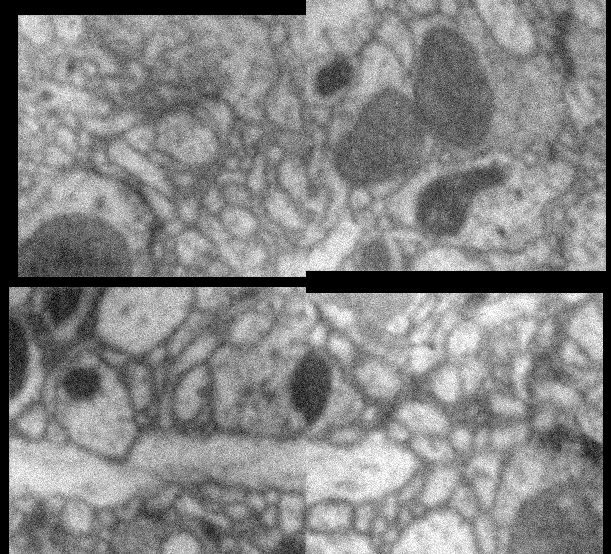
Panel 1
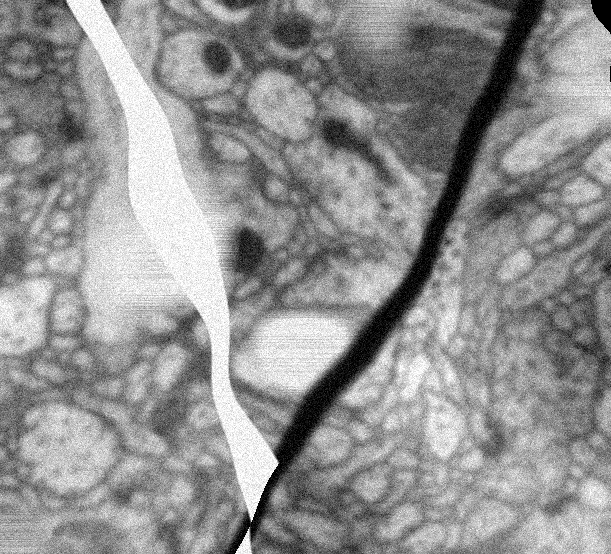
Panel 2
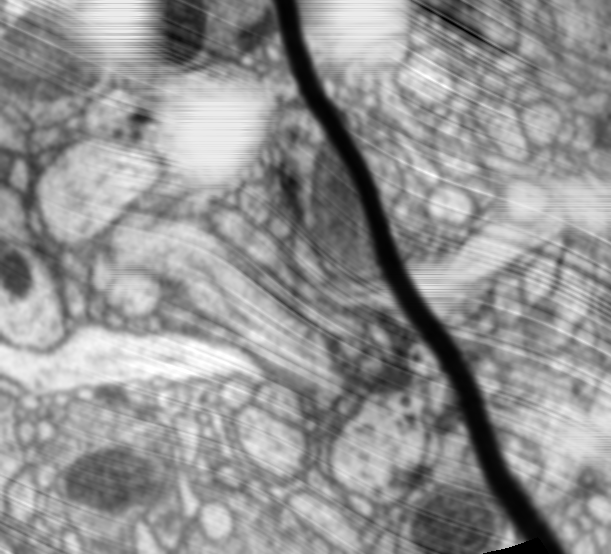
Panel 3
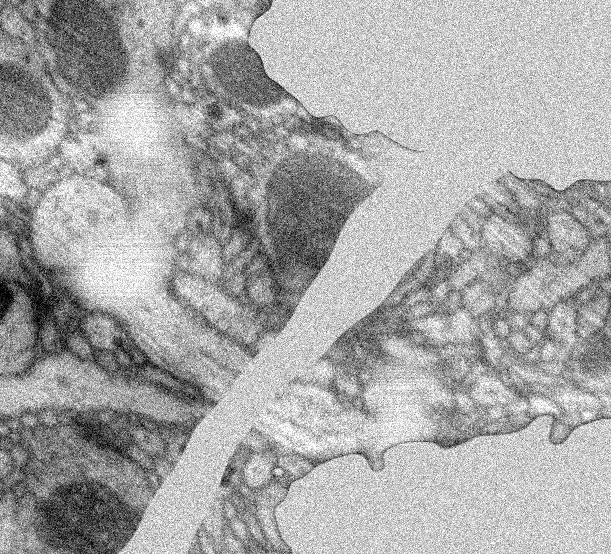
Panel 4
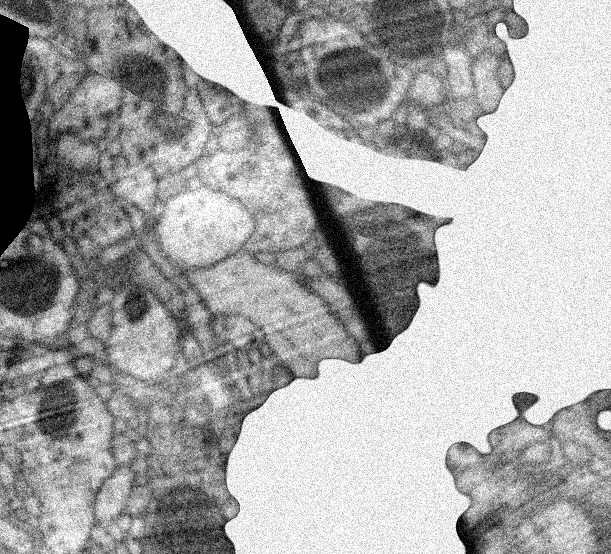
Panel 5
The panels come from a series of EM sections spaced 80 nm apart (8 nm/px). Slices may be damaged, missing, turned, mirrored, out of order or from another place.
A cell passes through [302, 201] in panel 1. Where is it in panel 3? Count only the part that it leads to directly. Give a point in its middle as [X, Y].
[541, 120]

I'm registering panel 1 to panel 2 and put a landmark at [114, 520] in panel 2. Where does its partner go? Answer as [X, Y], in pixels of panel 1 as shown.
[518, 507]

